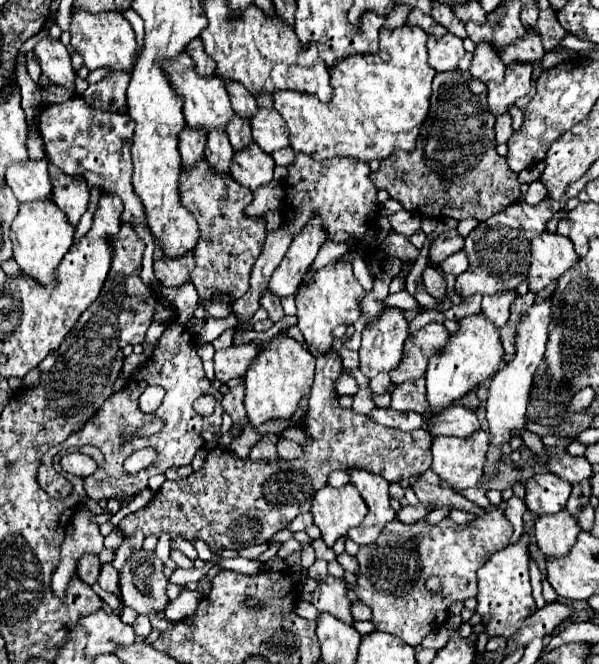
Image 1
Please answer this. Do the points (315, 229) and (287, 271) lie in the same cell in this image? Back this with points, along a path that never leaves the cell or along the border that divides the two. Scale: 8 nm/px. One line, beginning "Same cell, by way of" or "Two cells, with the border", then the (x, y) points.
Same cell, by way of (311, 249)

